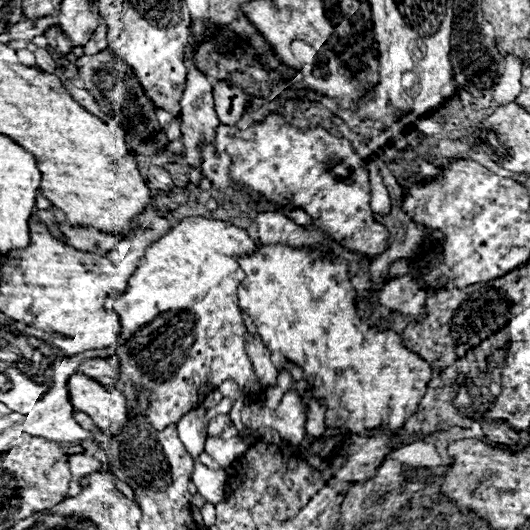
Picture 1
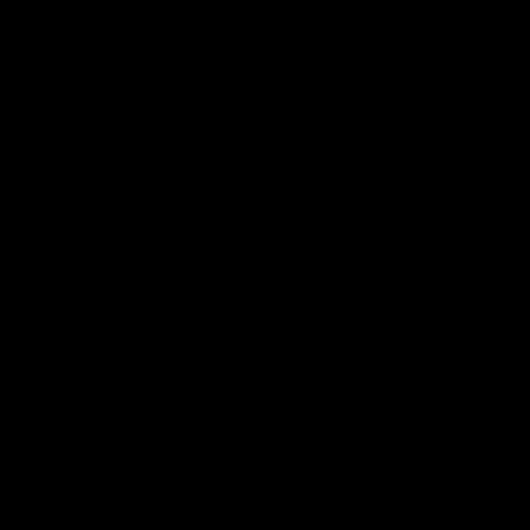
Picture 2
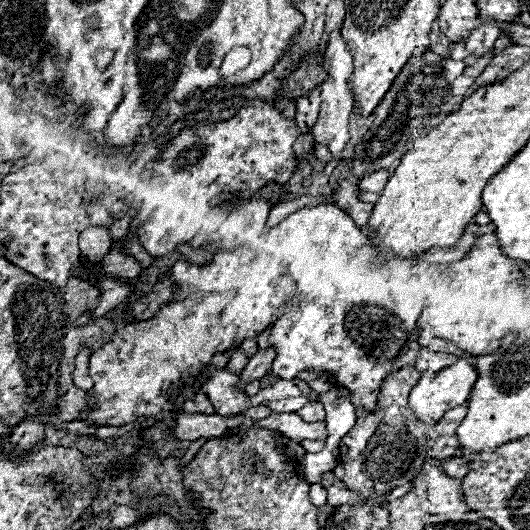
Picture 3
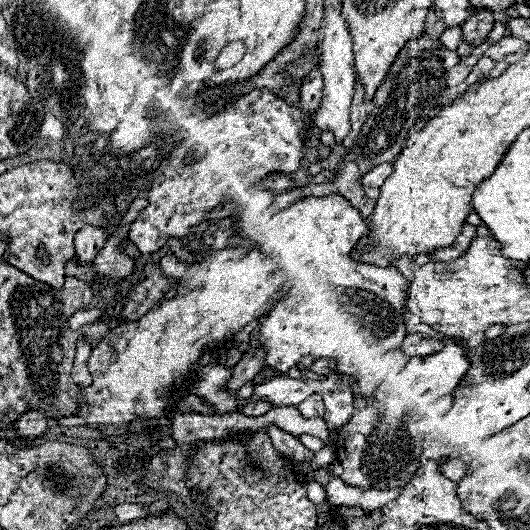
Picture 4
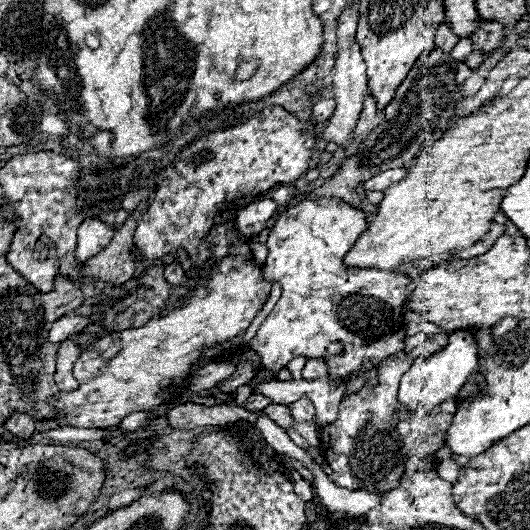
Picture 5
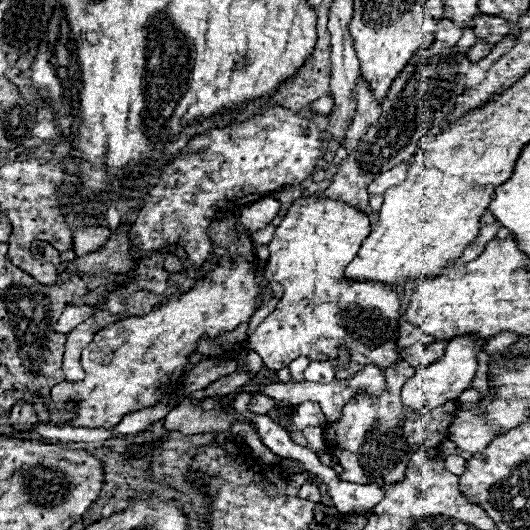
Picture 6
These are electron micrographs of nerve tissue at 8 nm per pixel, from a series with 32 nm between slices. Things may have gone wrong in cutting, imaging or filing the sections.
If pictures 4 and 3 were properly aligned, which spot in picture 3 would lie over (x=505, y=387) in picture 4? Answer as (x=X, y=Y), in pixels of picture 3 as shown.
(x=518, y=396)

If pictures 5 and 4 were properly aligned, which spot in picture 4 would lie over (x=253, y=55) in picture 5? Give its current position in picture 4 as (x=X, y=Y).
(x=238, y=38)

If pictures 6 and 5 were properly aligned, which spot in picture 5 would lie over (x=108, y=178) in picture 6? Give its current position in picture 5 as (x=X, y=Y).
(x=116, y=174)

